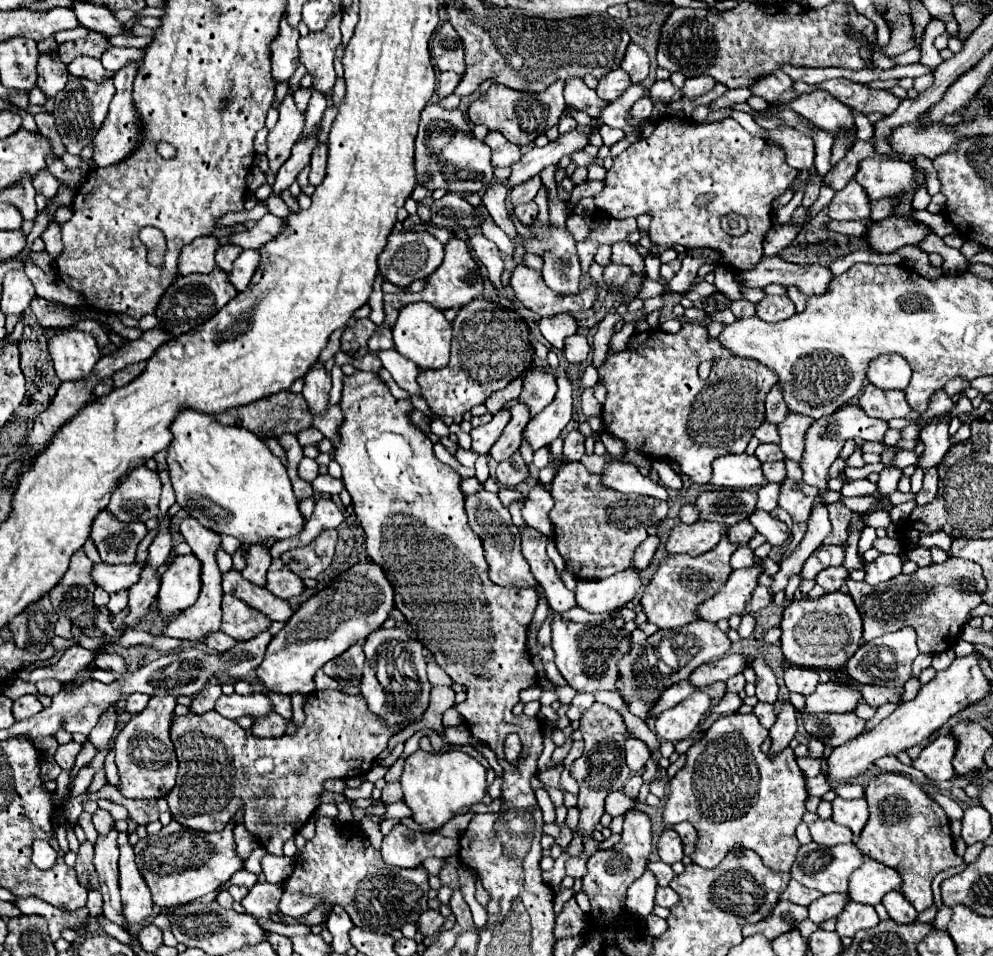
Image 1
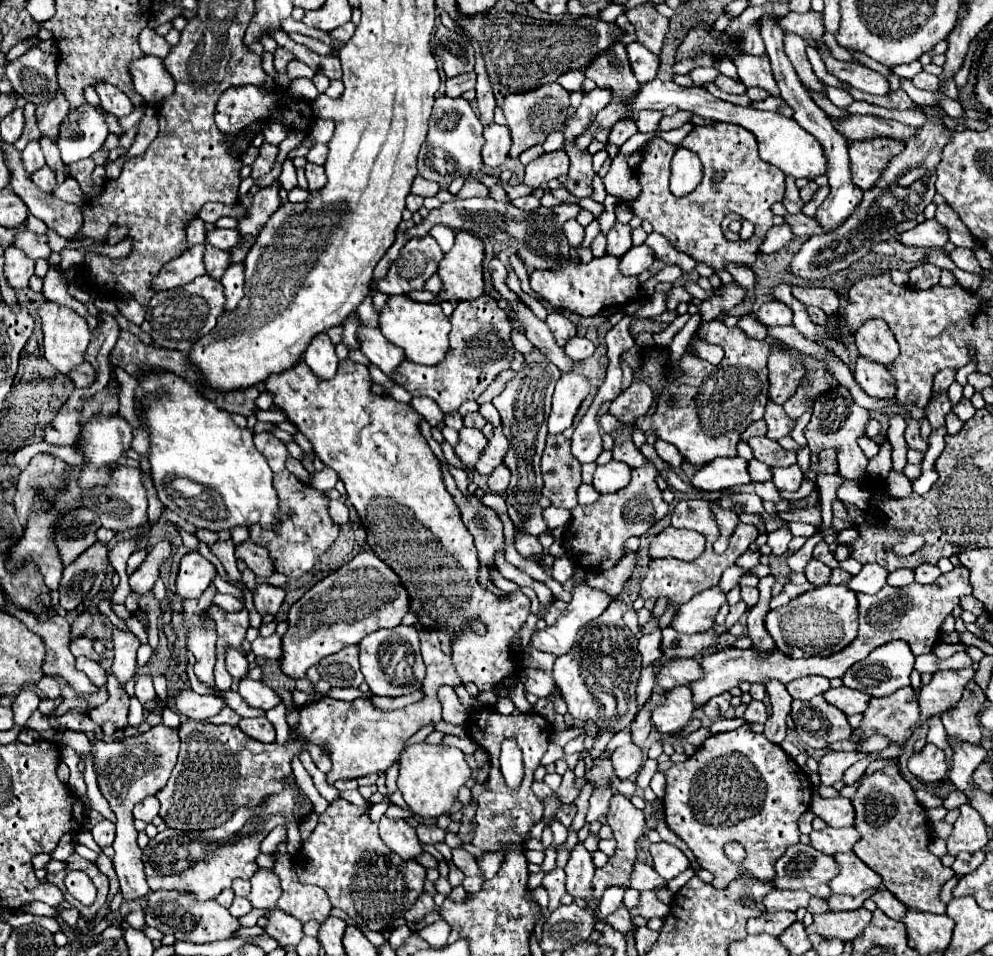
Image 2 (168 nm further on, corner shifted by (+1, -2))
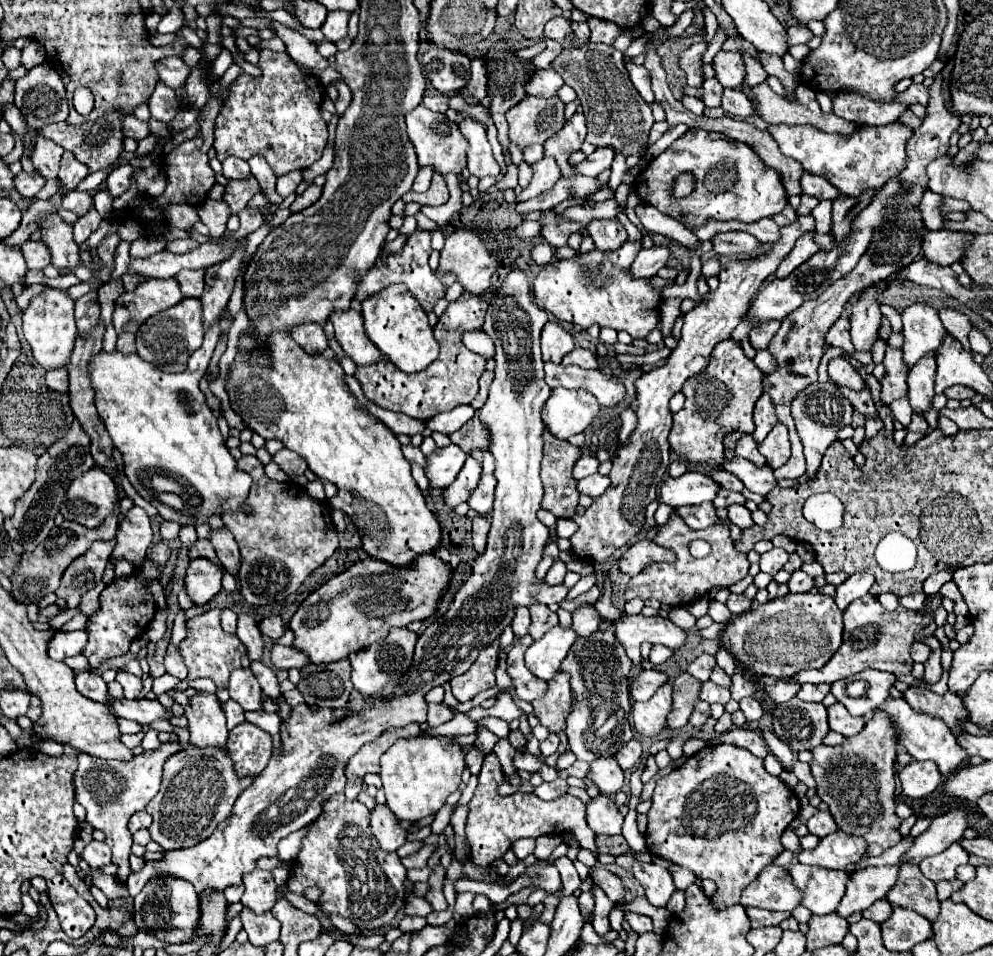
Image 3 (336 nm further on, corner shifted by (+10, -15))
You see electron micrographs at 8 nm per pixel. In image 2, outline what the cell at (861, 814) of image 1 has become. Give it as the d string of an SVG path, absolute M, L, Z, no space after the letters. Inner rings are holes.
M815 796L811 802L811 810L815 816L825 820L833 828L853 826L853 820L855 820L855 810L853 810L851 800L843 796L837 796L837 798Z

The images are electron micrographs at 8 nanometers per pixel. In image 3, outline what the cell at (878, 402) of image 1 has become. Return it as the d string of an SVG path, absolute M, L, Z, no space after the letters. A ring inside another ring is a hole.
M842 357L832 359L828 363L828 375L840 387L848 387L848 389L856 389L856 391L860 391L864 387L864 381L858 375L858 371L848 363L848 359L842 359Z

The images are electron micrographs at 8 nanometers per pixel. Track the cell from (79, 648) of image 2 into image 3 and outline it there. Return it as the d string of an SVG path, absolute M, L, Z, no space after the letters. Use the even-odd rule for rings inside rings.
M72 631L72 633L56 633L50 639L48 655L56 661L64 661L66 657L74 657L82 651L86 645L86 633L84 631Z

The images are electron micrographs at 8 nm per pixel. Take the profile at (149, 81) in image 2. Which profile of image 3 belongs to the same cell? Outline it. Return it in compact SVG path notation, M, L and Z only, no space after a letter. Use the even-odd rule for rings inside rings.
M158 81L158 87L154 89L150 97L150 115L158 121L172 121L176 113L180 111L180 103L176 99L174 89L166 87L162 81Z

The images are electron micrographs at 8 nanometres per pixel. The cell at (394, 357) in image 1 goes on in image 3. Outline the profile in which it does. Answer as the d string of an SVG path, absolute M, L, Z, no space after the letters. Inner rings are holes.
M346 309L346 311L334 311L330 315L334 329L336 329L336 339L344 353L352 357L356 365L370 365L378 361L380 351L370 343L370 339L364 333L364 319L360 311Z

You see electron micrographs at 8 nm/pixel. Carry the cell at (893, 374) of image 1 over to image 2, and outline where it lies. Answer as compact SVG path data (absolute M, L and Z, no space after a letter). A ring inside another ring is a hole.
M871 320L867 326L861 326L855 332L855 344L863 358L887 368L899 358L899 346L893 334L879 320Z

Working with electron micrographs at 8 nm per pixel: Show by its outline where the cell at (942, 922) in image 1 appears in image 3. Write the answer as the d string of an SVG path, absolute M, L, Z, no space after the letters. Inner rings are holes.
M952 879L952 881L940 881L936 887L938 887L938 899L940 899L940 901L944 901L944 899L948 899L954 891L962 889L962 887L964 887L964 883L962 883L962 881L958 881L958 879Z

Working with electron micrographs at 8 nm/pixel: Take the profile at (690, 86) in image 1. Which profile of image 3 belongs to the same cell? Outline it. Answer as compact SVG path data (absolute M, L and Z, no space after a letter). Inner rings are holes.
M724 89L722 109L726 111L726 115L736 119L746 119L754 113L750 99L746 99L746 95L742 95L742 91L738 89Z

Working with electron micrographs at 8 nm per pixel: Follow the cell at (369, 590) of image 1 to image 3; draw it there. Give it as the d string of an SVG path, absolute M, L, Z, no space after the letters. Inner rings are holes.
M420 555L406 567L394 567L386 561L378 561L368 557L366 561L358 561L344 573L332 577L314 593L310 593L304 603L298 607L290 621L290 629L294 631L294 647L308 653L312 663L332 663L338 659L346 659L350 653L370 647L378 639L384 639L390 627L406 627L412 621L424 621L436 613L438 601L446 593L454 569L450 563L442 561L438 555Z

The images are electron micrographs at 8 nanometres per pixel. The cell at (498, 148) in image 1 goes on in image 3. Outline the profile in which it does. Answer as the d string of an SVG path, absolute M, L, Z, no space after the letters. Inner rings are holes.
M464 117L458 123L458 129L468 139L468 151L466 151L468 171L476 177L484 177L484 175L496 177L496 175L500 175L500 167L494 161L492 147L490 147L488 137L486 137L486 127L482 123L478 123L476 119Z

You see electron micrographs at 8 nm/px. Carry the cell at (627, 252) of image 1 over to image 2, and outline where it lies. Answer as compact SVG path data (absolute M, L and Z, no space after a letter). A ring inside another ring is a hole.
M615 224L607 234L607 254L621 258L631 248L631 228L629 224Z

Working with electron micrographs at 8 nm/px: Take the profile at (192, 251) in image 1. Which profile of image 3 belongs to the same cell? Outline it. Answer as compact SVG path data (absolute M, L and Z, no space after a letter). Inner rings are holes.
M146 279L134 291L118 297L112 325L116 333L136 333L148 317L174 307L178 301L182 301L182 293L174 279Z

